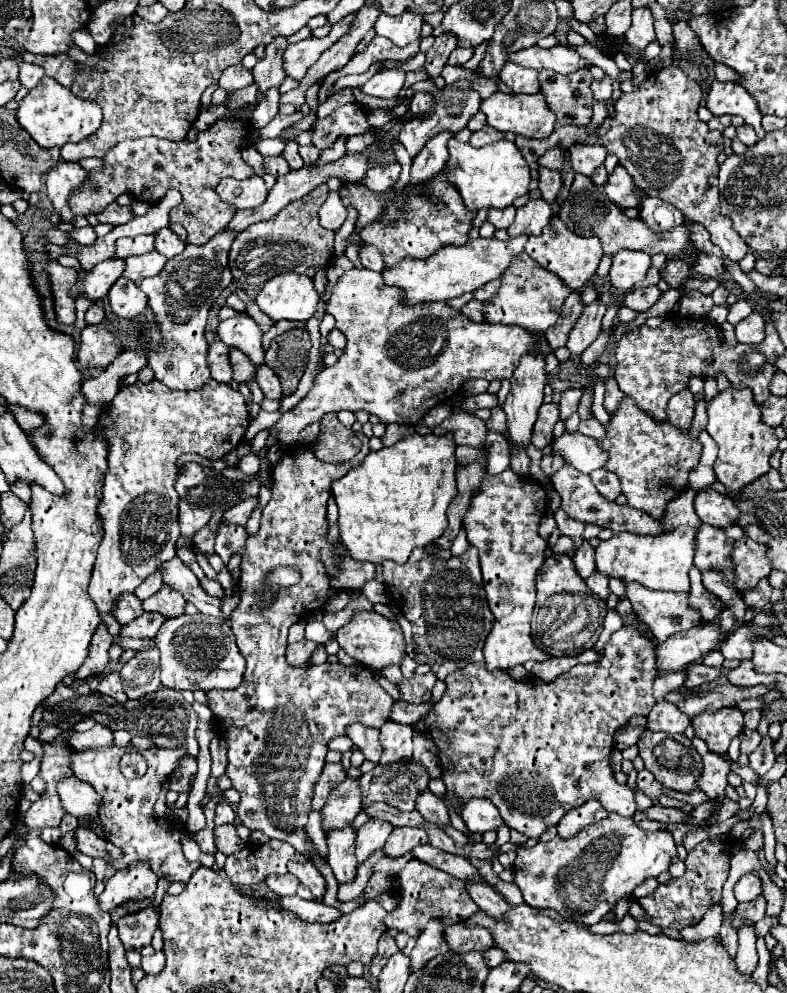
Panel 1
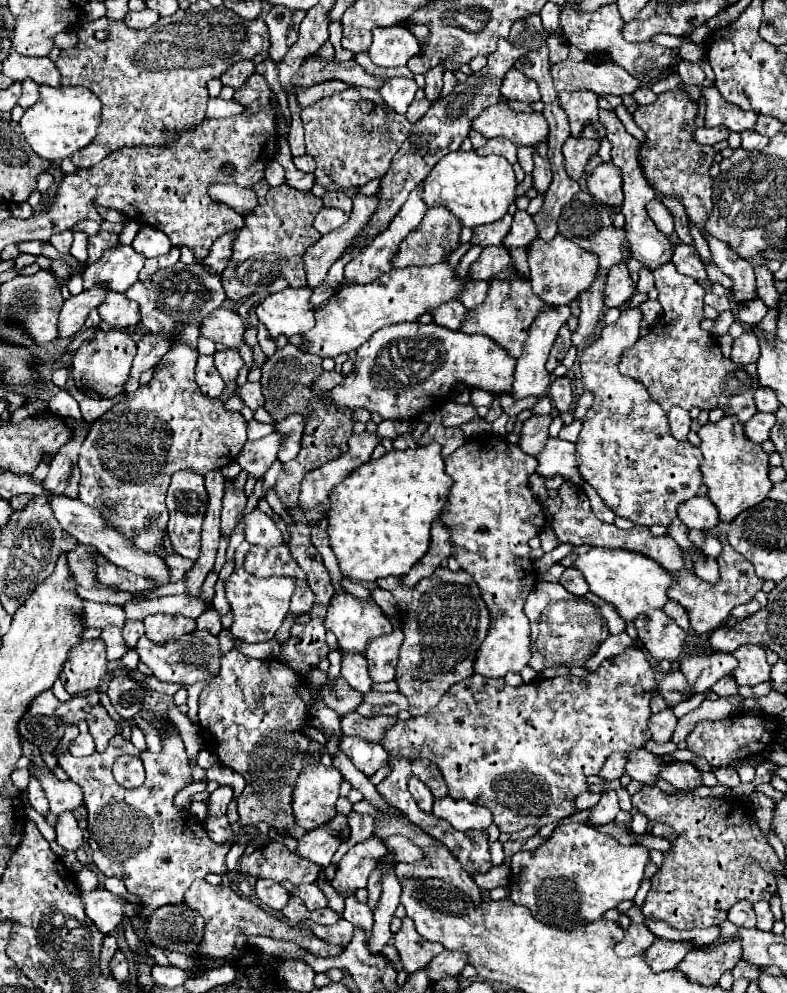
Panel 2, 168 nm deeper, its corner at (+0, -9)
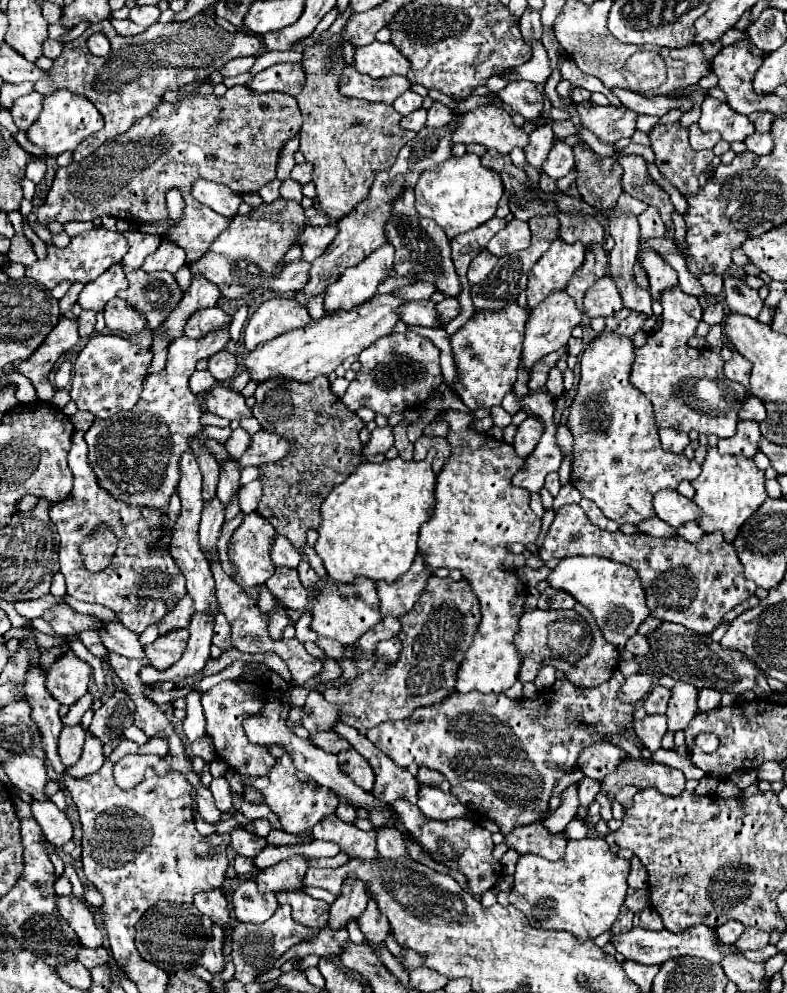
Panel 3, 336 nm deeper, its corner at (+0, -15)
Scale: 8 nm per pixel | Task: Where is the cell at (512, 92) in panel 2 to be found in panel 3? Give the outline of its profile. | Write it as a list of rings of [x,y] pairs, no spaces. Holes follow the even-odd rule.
[[[512,81],[506,89],[498,93],[498,97],[506,105],[510,105],[514,113],[520,113],[526,121],[542,113],[542,95],[530,81]]]

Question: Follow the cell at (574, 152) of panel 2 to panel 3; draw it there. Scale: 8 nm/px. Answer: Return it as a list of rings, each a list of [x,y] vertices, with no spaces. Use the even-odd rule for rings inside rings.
[[[556,141],[548,153],[548,159],[542,165],[542,171],[552,179],[560,179],[568,175],[574,167],[574,151],[564,141]]]

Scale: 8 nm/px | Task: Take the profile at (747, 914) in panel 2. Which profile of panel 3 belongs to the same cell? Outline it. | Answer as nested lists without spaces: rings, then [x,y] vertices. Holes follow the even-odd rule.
[[[728,921],[728,923],[724,923],[724,925],[720,925],[720,927],[714,929],[716,941],[722,943],[722,945],[732,945],[740,937],[742,931],[744,931],[744,925],[734,923],[734,921]]]

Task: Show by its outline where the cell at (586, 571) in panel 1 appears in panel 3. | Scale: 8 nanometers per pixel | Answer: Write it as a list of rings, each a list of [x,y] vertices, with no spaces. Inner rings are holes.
[[[548,587],[546,591],[540,593],[538,597],[538,609],[572,609],[576,605],[576,599],[564,591]]]

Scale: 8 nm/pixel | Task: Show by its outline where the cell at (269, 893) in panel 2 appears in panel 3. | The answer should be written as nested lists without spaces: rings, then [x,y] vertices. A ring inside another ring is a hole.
[[[242,881],[238,889],[232,893],[232,909],[234,919],[246,921],[246,923],[264,923],[270,919],[272,911],[276,911],[276,895],[268,895],[268,899],[260,899],[256,895],[256,883],[254,881]]]

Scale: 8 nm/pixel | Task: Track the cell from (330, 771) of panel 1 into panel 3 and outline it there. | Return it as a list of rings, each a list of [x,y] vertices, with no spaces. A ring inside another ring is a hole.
[[[288,755],[276,759],[272,771],[264,777],[242,775],[242,785],[244,789],[254,787],[256,791],[262,793],[264,805],[270,807],[270,811],[280,819],[282,829],[288,833],[300,833],[304,829],[312,829],[320,819],[332,815],[338,807],[338,797],[330,789],[320,787],[314,779],[308,779],[308,775],[300,775],[300,771],[292,767],[292,759],[288,759]]]

